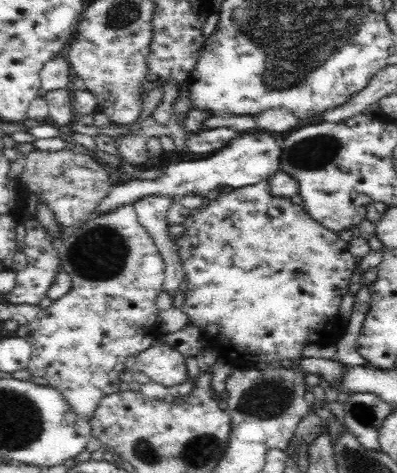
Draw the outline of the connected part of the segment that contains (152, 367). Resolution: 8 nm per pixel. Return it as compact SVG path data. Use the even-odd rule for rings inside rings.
M166 345L149 347L135 356L137 369L153 383L170 388L183 383L187 377L185 358Z

